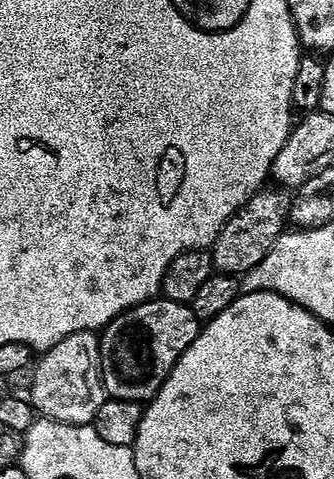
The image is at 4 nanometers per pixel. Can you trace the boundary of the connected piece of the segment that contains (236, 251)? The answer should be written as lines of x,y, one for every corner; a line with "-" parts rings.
285,190
269,191
258,192
234,216
226,219
223,230
211,245
213,267
218,273
244,277
246,272
255,270
255,266
267,258
267,254
276,246
277,239
285,235
290,223
289,211
293,205
293,196

